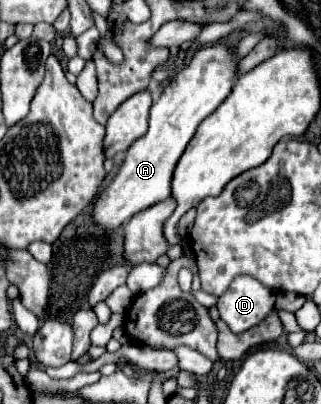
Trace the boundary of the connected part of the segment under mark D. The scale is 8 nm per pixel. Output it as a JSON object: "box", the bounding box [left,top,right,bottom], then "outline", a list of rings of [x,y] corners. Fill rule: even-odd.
{"box":[218,276,276,334],"outline":[[[238,276],[230,290],[218,298],[220,318],[234,334],[242,334],[258,326],[274,308],[276,292],[258,284],[250,276]]]}

